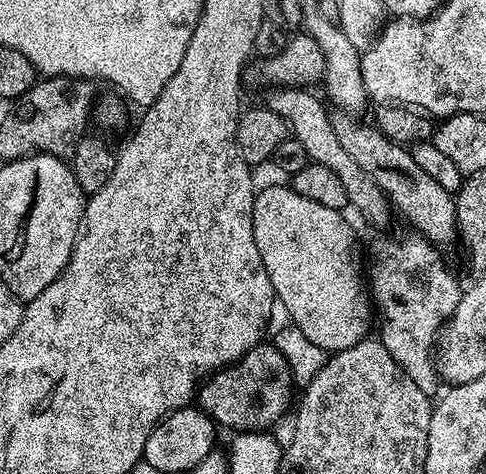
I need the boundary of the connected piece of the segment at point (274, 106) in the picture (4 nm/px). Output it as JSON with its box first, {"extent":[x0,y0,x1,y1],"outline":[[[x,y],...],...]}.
{"extent":[265,86,393,226],"outline":[[[294,86],[275,88],[268,93],[271,95],[265,99],[265,105],[268,110],[277,112],[281,120],[285,120],[290,137],[301,140],[308,159],[314,165],[324,166],[337,172],[337,180],[345,184],[350,209],[355,209],[371,226],[385,225],[390,220],[391,214],[393,215],[393,207],[387,193],[375,183],[373,176],[369,176],[369,172],[365,172],[365,168],[361,168],[361,164],[357,164],[357,160],[353,160],[353,156],[349,156],[349,152],[345,152],[345,148],[341,148],[341,143],[338,142],[333,132],[331,114],[328,109],[326,111],[323,108],[324,103],[322,101],[319,103],[311,93],[310,89]]]}

